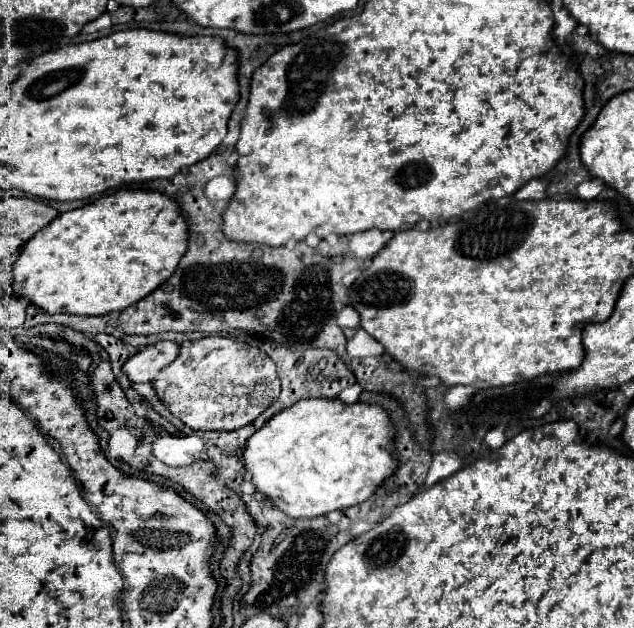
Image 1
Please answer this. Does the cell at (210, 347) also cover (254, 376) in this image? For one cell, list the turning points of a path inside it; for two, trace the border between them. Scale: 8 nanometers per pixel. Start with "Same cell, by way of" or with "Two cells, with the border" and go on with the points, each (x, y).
Same cell, by way of (221, 343), (232, 349)

